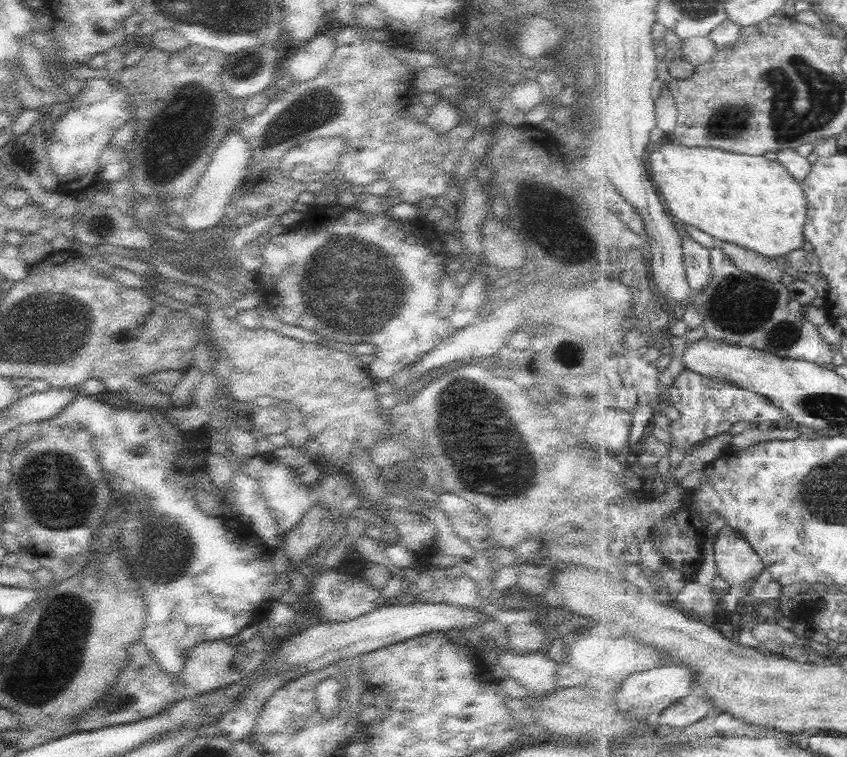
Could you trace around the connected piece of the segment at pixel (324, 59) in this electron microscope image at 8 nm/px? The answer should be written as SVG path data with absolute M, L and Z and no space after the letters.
M325 29L300 46L298 53L284 59L283 67L290 76L291 84L310 82L324 70L336 48L333 32L334 30Z

